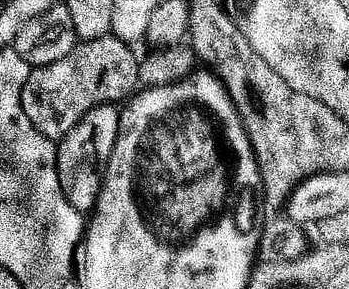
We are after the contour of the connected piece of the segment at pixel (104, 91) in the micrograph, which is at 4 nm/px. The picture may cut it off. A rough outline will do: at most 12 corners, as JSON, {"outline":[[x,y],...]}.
{"outline":[[87,41],[21,82],[21,116],[61,139],[121,102],[124,42]]}

